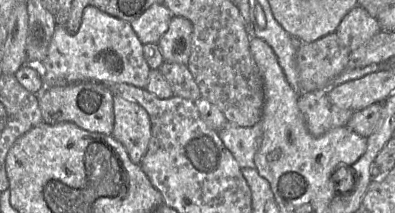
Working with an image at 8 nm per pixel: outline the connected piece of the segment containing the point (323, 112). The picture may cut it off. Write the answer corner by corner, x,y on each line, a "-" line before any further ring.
326,90
306,92
299,95
298,107
303,114
308,131
320,136
339,126
346,126
354,111
333,104

